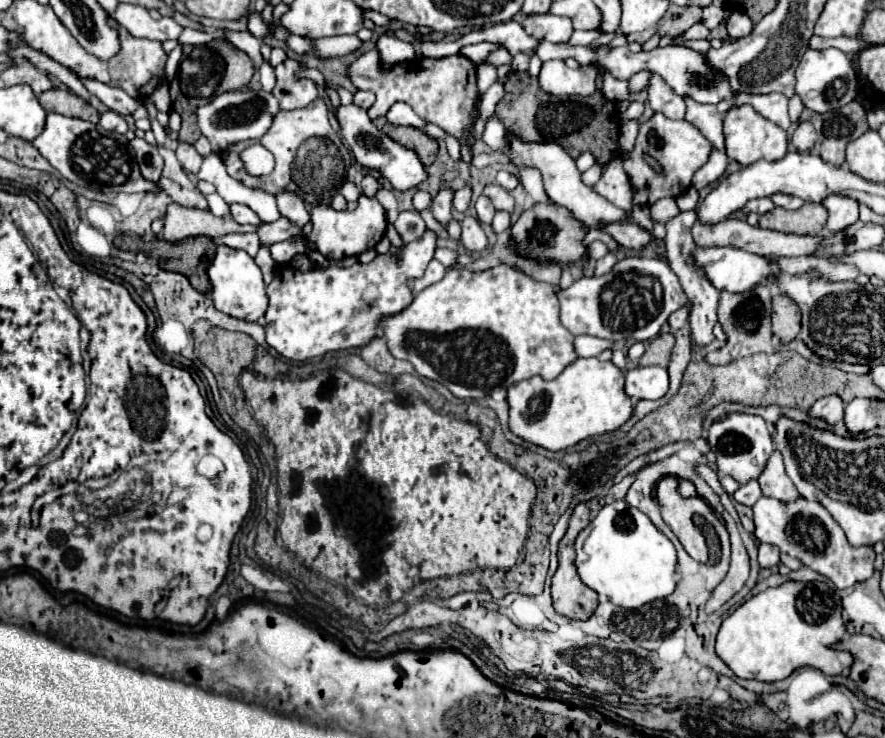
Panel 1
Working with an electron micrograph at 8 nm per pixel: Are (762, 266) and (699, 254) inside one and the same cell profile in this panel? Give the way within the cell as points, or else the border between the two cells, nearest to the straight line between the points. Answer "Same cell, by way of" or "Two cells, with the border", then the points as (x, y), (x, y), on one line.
Same cell, by way of (722, 250)

